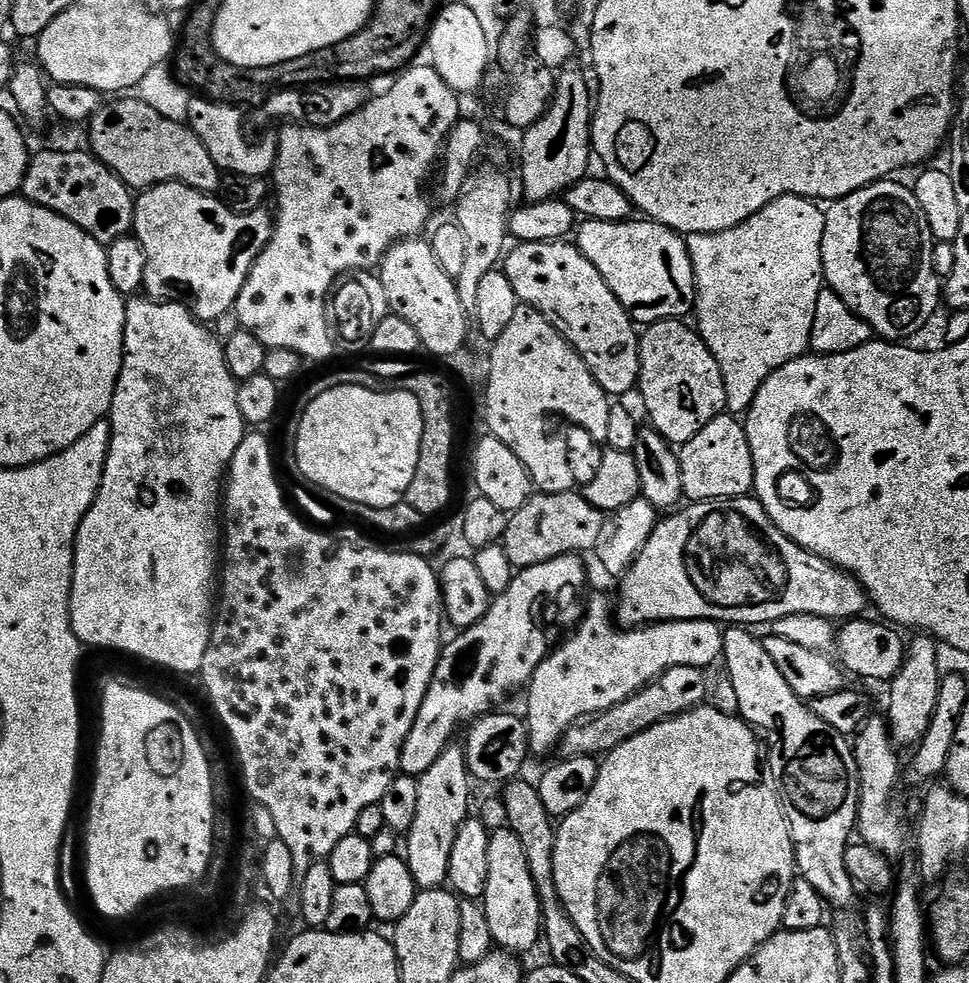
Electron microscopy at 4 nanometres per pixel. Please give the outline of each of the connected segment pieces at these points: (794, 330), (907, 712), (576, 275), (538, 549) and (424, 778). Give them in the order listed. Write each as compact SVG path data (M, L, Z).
M783 196L774 202L770 202L770 206L758 210L758 214L746 218L746 222L742 222L730 230L722 230L714 234L694 234L687 237L688 253L690 254L690 262L694 266L694 278L696 279L694 317L696 316L697 322L695 321L694 327L706 342L710 354L714 354L714 358L718 362L718 370L722 370L722 382L726 390L724 407L737 418L748 413L758 390L772 374L782 366L786 366L791 360L796 360L799 356L805 355L812 347L814 310L818 310L818 294L826 286L824 283L824 267L822 266L822 246L826 243L824 214L825 209L817 201L808 200L805 196Z
M916 634L913 637L907 645L903 667L890 681L892 693L888 696L886 723L890 729L890 739L896 746L919 745L920 740L930 730L930 722L934 718L934 706L938 706L938 690L942 679L939 664L941 649L937 641L927 634Z
M551 240L517 243L515 247L505 255L502 270L521 304L537 308L560 331L609 397L618 398L635 389L640 382L641 333L622 302L614 298L614 290L606 286L602 274L572 242Z
M579 491L533 495L518 511L511 513L502 545L513 569L550 562L559 556L591 553L606 531L605 513L599 512Z
M449 746L444 753L418 778L418 811L414 813L414 826L406 834L408 854L406 861L413 872L417 889L443 888L448 884L450 854L454 838L465 820L469 819L468 784L470 773L463 747Z

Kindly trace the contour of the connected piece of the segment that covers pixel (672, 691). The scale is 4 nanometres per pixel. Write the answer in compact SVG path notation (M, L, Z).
M674 666L666 670L659 678L651 680L641 692L632 695L629 700L623 700L618 706L601 712L599 716L593 716L567 728L558 745L559 759L569 760L575 756L603 758L618 746L622 746L622 742L650 730L655 724L680 716L691 708L701 707L710 696L708 674L705 669L694 666Z

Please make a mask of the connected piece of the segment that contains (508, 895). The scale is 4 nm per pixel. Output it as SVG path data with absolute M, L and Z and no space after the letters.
M507 826L488 837L488 877L482 907L486 914L486 922L490 922L493 941L501 949L520 954L516 952L528 952L536 943L541 943L540 899L534 890L534 878L530 878L526 850L522 850L520 835Z

